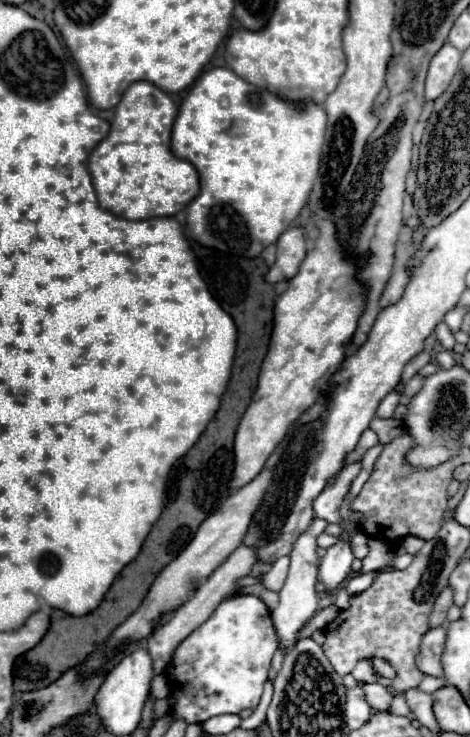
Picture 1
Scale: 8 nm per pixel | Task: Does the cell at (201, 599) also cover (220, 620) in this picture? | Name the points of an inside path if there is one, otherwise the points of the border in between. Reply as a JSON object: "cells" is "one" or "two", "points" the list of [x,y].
{"cells":"two","points":[[164,674],[168,664],[172,661],[176,648],[196,628],[199,628],[208,620],[214,613],[214,610],[224,600],[237,595]]}

